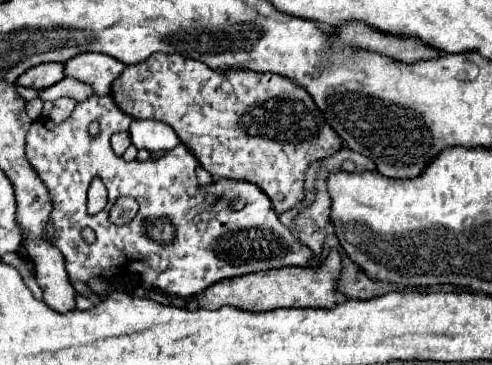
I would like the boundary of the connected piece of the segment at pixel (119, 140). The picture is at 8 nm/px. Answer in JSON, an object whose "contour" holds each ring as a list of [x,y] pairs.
{"contour":[[[125,131],[125,133],[115,133],[115,135],[111,137],[111,145],[113,145],[113,151],[115,151],[117,155],[123,155],[125,149],[131,145],[129,133],[127,133],[127,131]]]}

